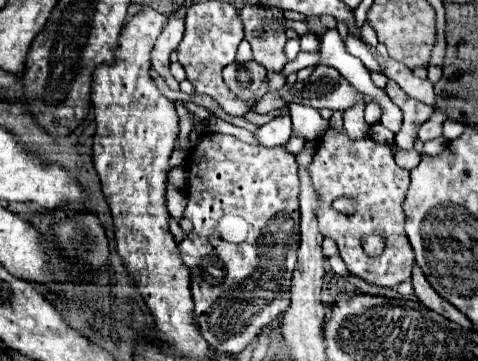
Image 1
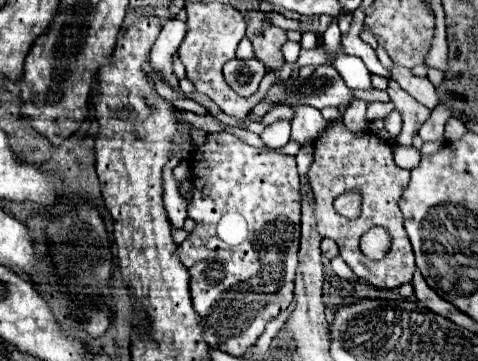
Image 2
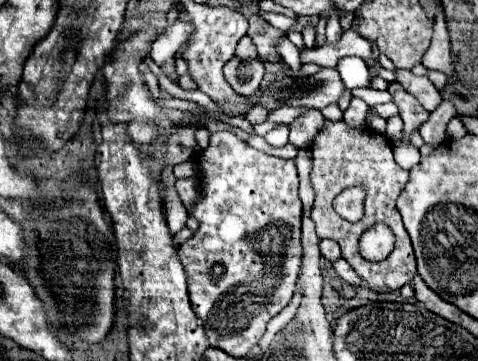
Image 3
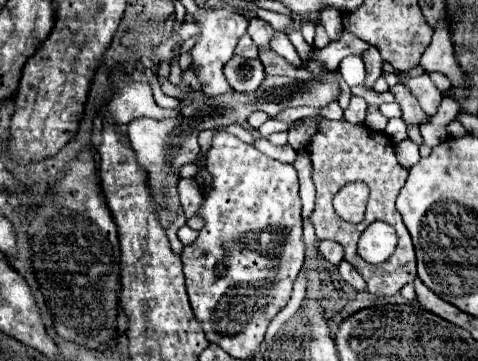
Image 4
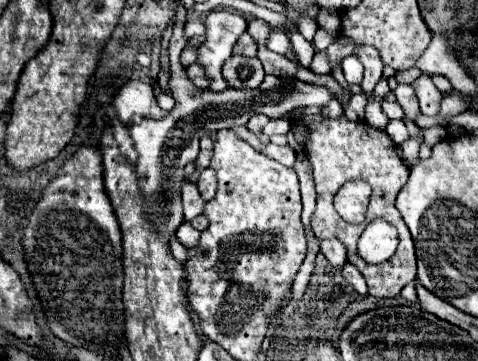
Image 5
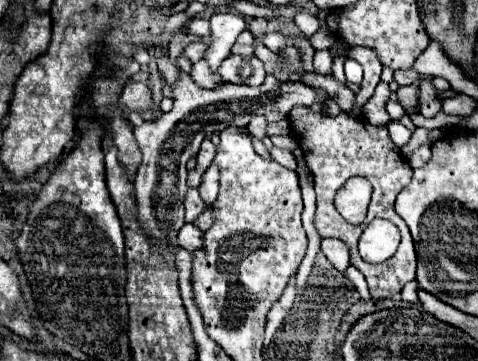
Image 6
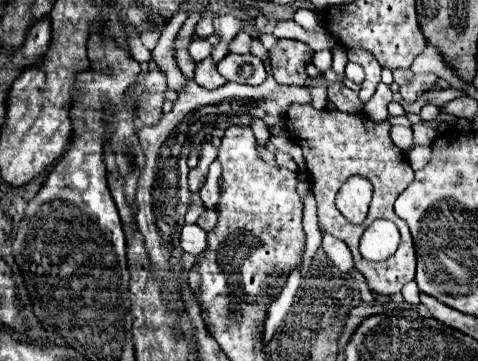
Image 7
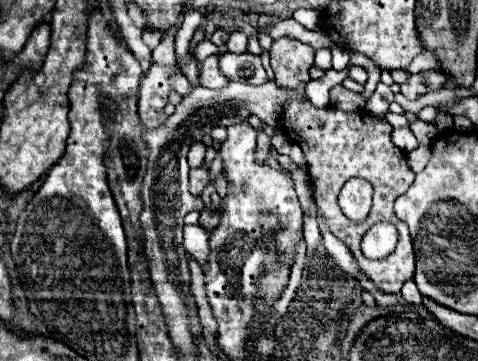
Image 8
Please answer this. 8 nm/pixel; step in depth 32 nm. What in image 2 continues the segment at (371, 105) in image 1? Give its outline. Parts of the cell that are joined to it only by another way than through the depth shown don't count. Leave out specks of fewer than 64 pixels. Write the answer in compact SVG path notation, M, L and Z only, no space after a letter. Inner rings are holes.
M374 102L374 104L368 104L368 114L366 114L366 118L368 118L368 120L384 118L384 116L388 116L392 110L396 110L394 104L380 104L380 102Z

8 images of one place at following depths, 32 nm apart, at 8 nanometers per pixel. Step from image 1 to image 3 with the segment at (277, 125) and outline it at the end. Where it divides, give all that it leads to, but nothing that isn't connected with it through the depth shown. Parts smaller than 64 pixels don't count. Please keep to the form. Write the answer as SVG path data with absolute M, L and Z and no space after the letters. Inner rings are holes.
M282 124L280 128L268 132L264 138L266 138L268 144L272 144L272 146L286 146L286 144L288 144L288 126Z

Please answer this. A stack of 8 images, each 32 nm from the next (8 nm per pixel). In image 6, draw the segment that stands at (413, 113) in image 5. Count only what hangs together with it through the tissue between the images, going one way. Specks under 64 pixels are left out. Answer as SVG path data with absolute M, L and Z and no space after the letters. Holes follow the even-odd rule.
M420 74L420 76L414 80L414 84L410 84L410 86L400 86L400 88L398 88L400 104L402 104L408 112L412 112L412 108L418 104L418 90L420 90L420 82L422 82L422 80L432 80L432 78L434 78L434 76Z

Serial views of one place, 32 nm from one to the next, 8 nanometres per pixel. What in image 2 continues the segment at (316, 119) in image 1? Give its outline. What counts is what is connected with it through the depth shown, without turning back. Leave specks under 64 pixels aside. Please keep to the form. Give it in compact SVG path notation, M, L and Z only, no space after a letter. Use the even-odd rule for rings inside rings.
M294 108L294 120L292 120L292 134L290 138L298 142L300 146L306 146L316 140L316 136L326 128L326 120L322 118L320 110L314 108Z

